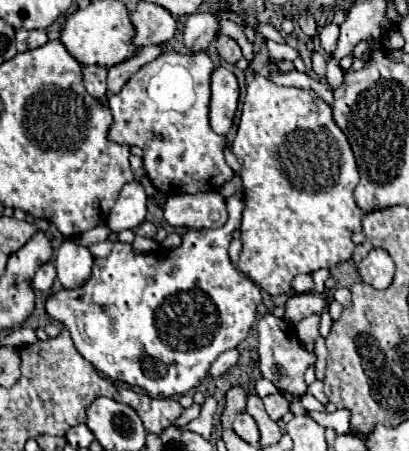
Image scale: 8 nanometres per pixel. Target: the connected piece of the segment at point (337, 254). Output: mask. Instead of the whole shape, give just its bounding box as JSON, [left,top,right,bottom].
[232,75,364,297]

